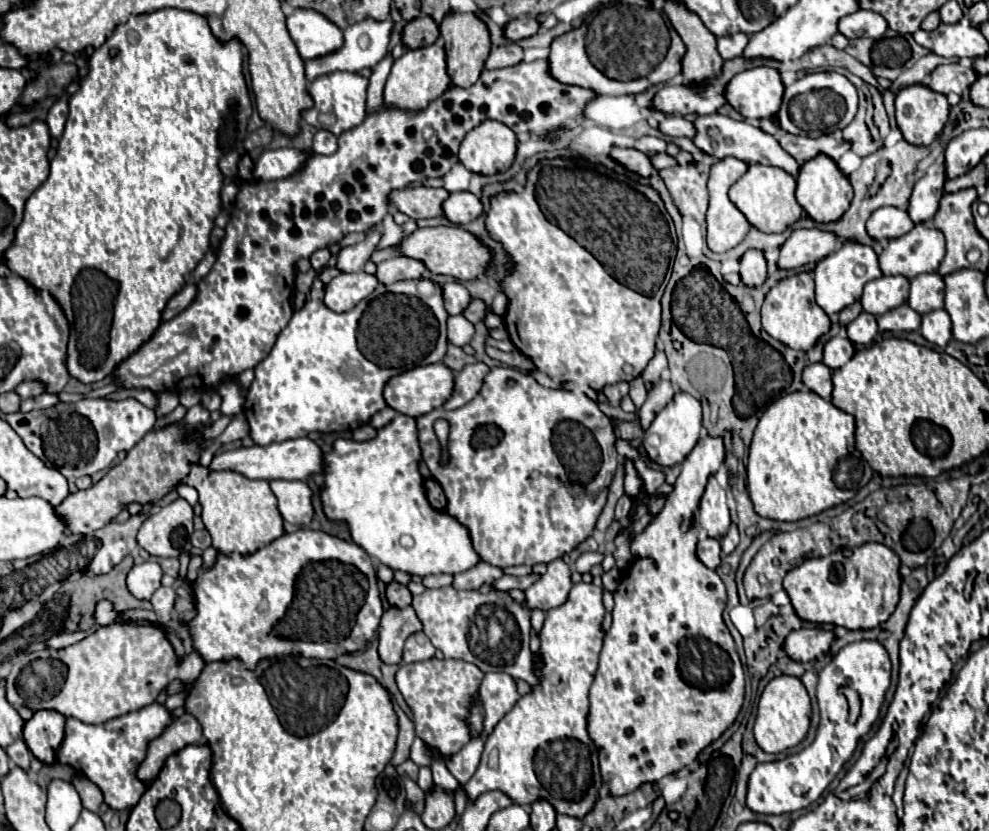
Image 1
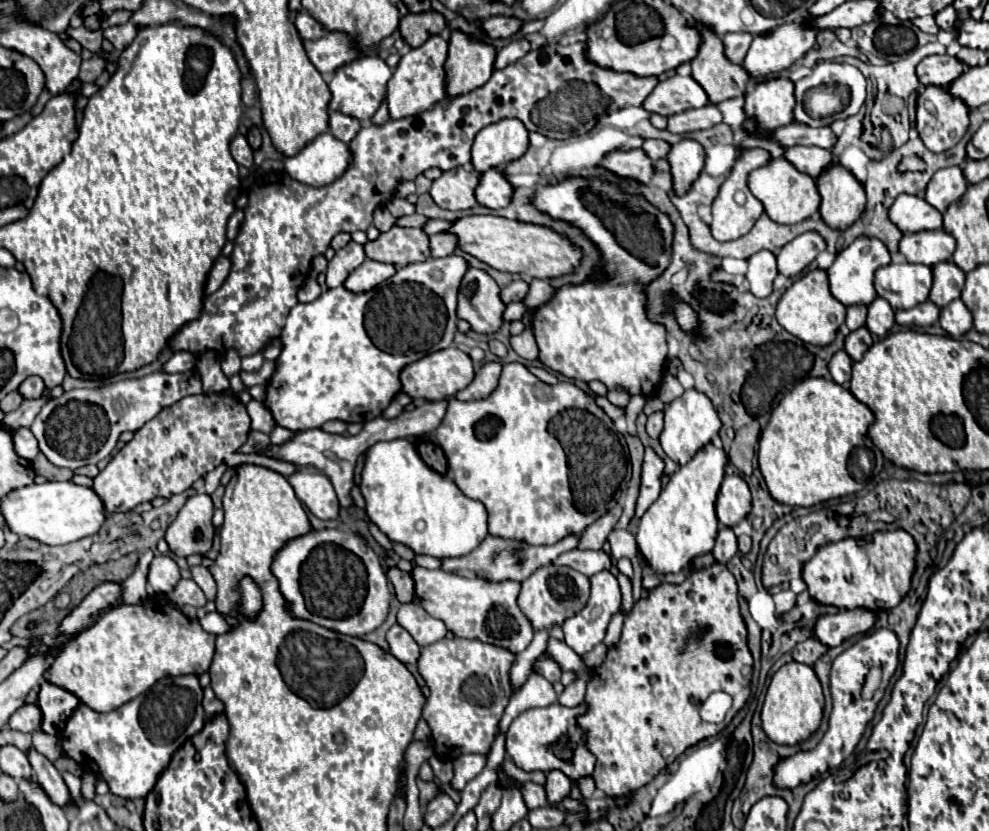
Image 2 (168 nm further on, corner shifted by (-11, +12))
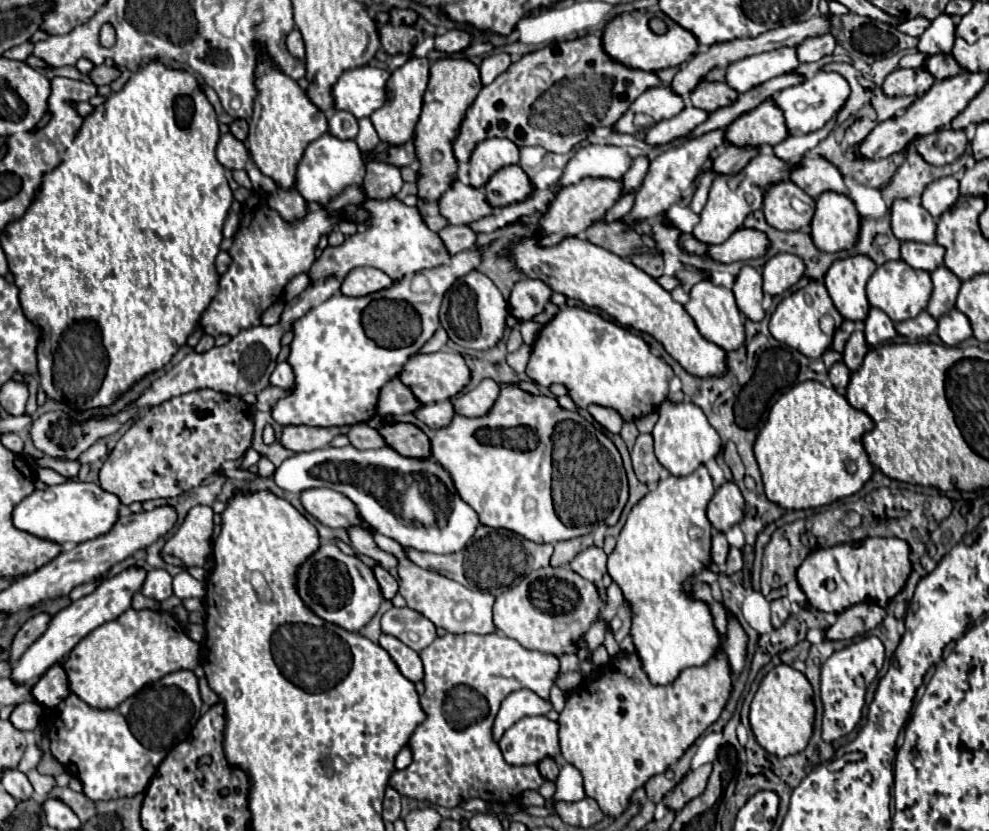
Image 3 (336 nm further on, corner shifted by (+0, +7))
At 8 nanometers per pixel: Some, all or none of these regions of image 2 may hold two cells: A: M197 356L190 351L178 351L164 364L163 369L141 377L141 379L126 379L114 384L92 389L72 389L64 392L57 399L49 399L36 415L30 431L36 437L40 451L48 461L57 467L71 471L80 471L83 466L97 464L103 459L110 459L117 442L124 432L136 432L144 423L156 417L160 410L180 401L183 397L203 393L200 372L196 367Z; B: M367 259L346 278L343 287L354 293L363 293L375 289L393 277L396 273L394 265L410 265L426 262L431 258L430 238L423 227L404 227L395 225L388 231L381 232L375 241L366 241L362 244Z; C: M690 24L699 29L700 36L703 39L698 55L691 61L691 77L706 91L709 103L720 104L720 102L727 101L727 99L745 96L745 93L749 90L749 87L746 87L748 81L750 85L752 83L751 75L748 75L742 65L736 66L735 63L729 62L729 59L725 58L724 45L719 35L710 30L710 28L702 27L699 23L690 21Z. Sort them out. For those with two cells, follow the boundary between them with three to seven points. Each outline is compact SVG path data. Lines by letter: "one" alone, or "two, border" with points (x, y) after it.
A: two, border (196, 368), (184, 372), (165, 372), (161, 370)
B: two, border (367, 258), (380, 261), (393, 265)
C: one

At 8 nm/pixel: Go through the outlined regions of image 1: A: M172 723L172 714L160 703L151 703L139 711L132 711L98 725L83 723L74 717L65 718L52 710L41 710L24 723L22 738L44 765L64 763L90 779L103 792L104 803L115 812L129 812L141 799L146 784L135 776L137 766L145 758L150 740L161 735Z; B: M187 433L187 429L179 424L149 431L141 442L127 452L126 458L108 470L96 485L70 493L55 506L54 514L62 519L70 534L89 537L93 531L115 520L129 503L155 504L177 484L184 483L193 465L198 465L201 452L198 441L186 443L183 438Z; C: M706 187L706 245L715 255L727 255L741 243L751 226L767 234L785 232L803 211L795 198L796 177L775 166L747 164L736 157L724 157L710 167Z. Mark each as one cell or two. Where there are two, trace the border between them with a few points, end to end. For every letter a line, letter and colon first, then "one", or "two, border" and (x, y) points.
A: two, border (66, 718), (62, 741), (56, 752), (56, 759), (58, 761)
B: one
C: two, border (748, 164), (746, 171), (728, 189), (727, 195), (732, 204), (752, 225)

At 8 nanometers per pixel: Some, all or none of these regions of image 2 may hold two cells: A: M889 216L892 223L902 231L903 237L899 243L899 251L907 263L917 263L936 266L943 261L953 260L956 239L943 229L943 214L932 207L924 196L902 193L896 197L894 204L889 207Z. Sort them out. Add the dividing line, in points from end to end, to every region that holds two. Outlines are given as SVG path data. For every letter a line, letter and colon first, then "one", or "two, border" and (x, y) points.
A: two, border (942, 229), (919, 230), (903, 234)

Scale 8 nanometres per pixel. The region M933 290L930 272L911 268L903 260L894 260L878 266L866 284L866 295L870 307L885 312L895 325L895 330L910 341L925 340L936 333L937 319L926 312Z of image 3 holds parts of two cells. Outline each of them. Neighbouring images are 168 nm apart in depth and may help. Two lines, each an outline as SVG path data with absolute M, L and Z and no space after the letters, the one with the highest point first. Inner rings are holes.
M903 260L889 261L878 266L866 284L866 295L870 307L879 308L894 323L915 318L922 310L926 310L932 290L930 272L911 268Z
M922 310L915 318L894 323L895 330L910 341L925 340L927 336L936 333L937 319L926 310Z

